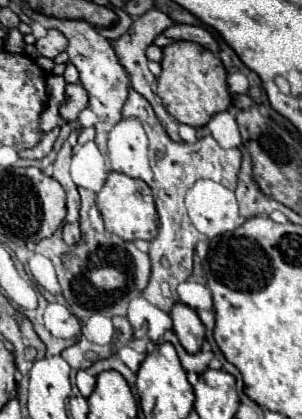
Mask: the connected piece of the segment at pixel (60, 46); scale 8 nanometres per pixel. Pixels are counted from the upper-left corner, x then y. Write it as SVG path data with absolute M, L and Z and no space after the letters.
M49 29L45 37L37 39L35 47L37 47L37 51L39 51L43 57L53 59L53 57L59 55L61 51L65 51L65 47L67 47L67 39L65 39L63 33L59 33L57 29Z

